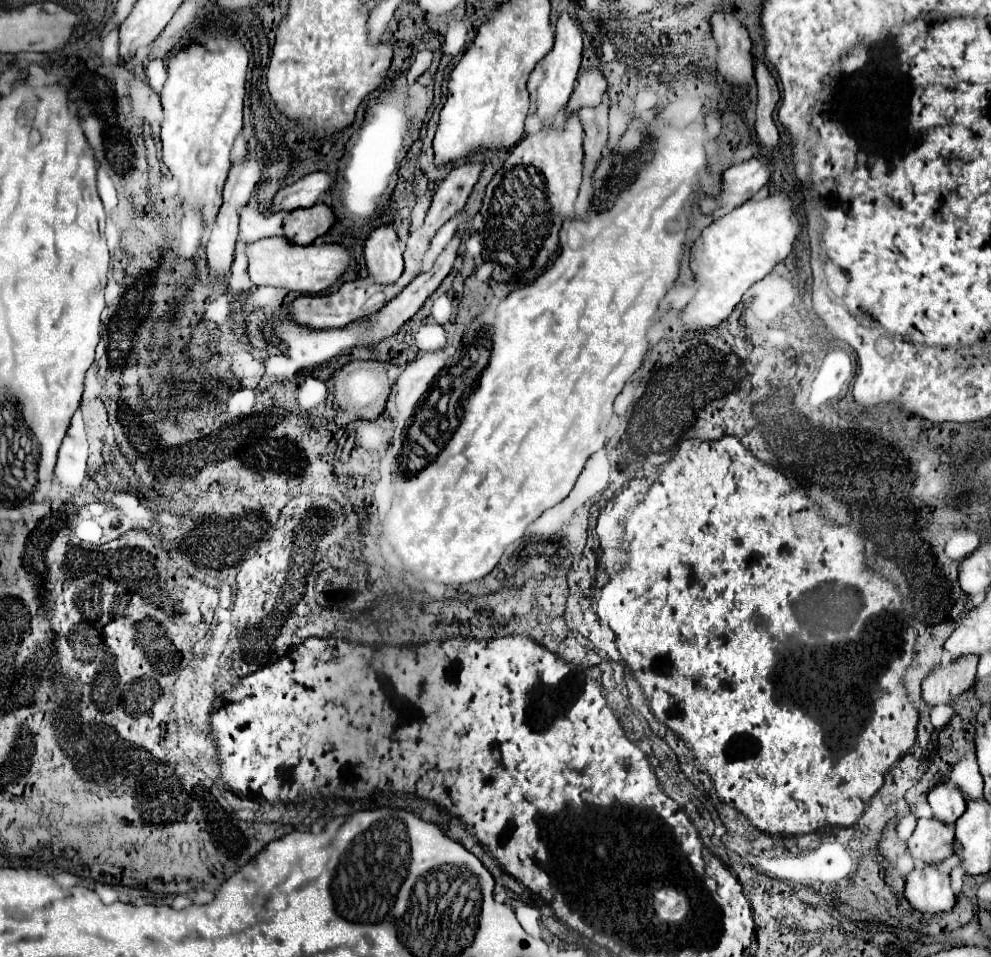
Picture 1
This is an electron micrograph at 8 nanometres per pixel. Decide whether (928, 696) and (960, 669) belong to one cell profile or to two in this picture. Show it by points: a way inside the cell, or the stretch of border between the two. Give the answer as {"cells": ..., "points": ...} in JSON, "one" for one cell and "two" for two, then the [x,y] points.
{"cells":"one","points":[[932,689]]}

